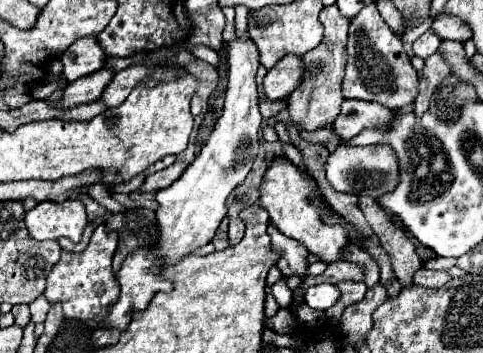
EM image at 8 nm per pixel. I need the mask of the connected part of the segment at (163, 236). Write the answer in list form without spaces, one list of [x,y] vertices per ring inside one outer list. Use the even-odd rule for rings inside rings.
[[[249,31],[245,35],[235,35],[229,41],[227,63],[229,63],[229,85],[227,85],[223,115],[217,119],[199,157],[183,171],[183,175],[173,185],[155,193],[155,201],[159,205],[159,209],[155,211],[157,225],[159,225],[157,243],[151,247],[141,247],[125,257],[117,273],[119,285],[121,285],[119,299],[109,309],[107,319],[87,321],[85,325],[89,329],[109,327],[109,329],[123,331],[131,323],[133,313],[145,311],[145,307],[149,305],[155,293],[171,291],[173,283],[161,277],[163,269],[167,265],[175,265],[183,257],[191,255],[195,249],[211,243],[215,231],[219,229],[221,221],[227,215],[225,201],[229,193],[249,175],[253,161],[259,153],[259,127],[263,121],[257,107],[259,95],[257,95],[257,83],[255,83],[259,53]]]

